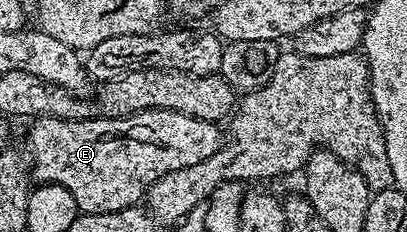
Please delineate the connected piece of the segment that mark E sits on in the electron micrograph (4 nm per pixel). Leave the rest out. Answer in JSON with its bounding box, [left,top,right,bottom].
[28,110,224,214]

